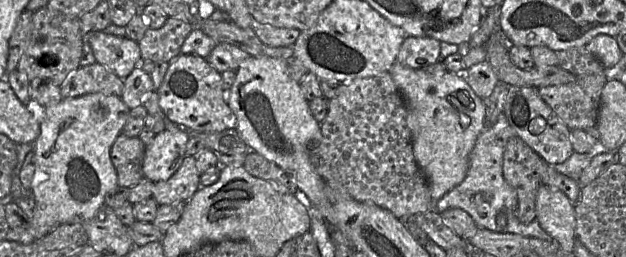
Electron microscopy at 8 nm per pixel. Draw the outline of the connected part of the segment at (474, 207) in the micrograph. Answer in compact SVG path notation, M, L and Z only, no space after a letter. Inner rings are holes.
M502 113L494 124L486 124L485 129L478 136L475 146L469 156L469 168L465 179L439 200L434 202L434 209L439 213L460 208L465 210L479 228L486 228L495 232L509 232L522 236L534 237L546 241L553 238L540 226L537 219L530 223L522 223L517 217L518 197L516 190L511 187L503 176L503 153L510 138L517 136L516 131L509 125L506 115ZM504 212L507 224L504 229L498 229L496 216Z

